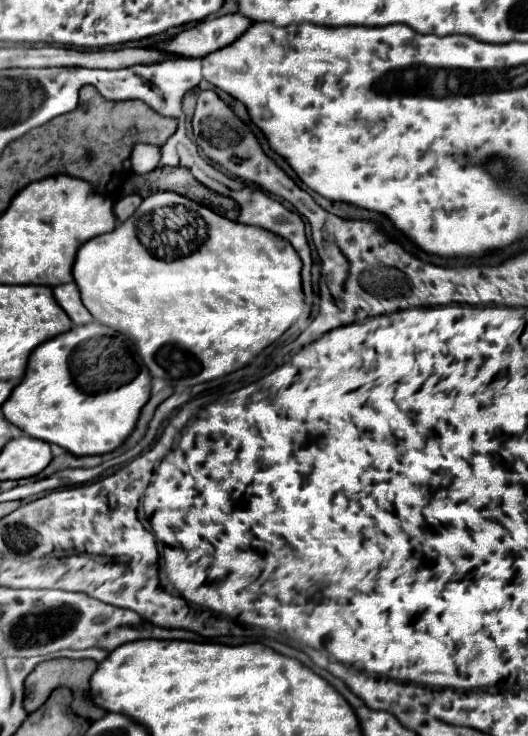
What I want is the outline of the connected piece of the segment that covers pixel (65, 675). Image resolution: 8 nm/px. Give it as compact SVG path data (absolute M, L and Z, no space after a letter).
M58 658L58 660L48 660L48 662L42 662L42 664L38 664L36 666L36 670L26 678L26 684L24 684L24 710L28 712L28 714L32 714L34 710L38 710L42 704L44 704L44 700L50 696L50 692L54 690L54 688L60 688L60 686L64 686L64 688L68 688L70 692L72 692L72 696L74 696L74 702L72 702L72 710L78 714L78 716L82 716L82 718L86 718L86 720L98 720L98 718L102 718L106 712L102 710L102 708L96 708L92 702L90 702L90 694L88 694L88 680L90 680L90 676L92 676L92 672L96 670L96 662L94 660L68 660L68 658Z

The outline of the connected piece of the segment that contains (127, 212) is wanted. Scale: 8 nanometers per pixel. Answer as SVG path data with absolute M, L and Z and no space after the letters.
M124 196L124 198L120 198L120 200L114 204L114 214L116 214L118 222L128 220L128 218L136 212L136 208L140 206L140 202L142 202L140 196Z

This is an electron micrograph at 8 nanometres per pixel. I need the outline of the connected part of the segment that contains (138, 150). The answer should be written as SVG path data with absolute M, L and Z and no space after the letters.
M136 144L129 158L130 174L142 175L154 170L161 158L160 148L152 144Z

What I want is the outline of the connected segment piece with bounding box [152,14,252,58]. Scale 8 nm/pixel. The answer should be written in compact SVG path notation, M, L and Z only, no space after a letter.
M228 14L218 18L208 18L174 38L154 44L152 48L180 56L180 58L202 58L210 52L216 52L228 44L232 44L252 22L240 14Z

